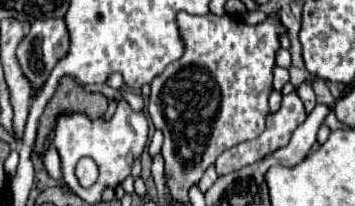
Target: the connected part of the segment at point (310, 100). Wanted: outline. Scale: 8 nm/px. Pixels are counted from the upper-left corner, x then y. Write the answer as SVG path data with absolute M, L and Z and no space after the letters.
M306 80L306 82L302 82L300 86L298 86L298 96L300 96L300 100L304 102L304 108L306 108L306 112L312 112L312 108L316 106L316 96L314 96L314 90L312 90L312 84Z

